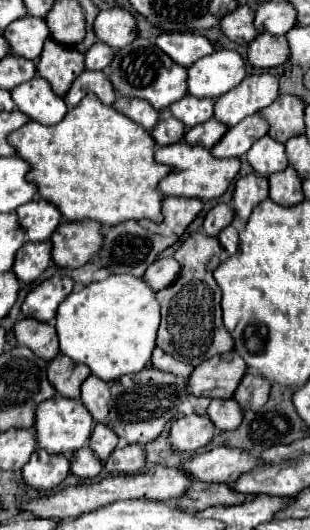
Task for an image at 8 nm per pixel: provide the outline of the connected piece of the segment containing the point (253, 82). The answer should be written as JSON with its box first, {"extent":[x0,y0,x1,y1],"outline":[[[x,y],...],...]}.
{"extent":[215,74,279,126],"outline":[[[253,74],[247,76],[239,86],[227,92],[223,98],[215,100],[215,120],[225,126],[235,126],[243,118],[257,114],[269,106],[277,94],[279,82],[271,74]]]}

